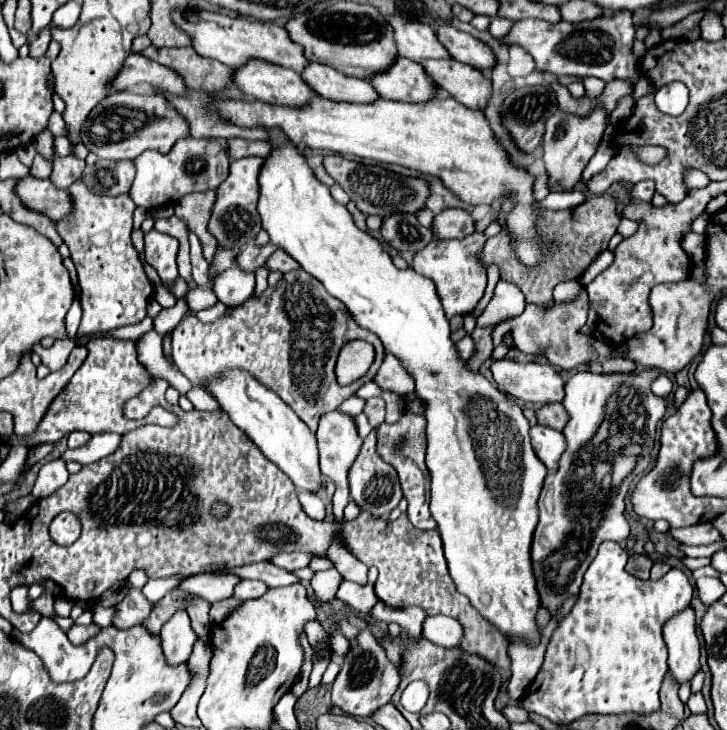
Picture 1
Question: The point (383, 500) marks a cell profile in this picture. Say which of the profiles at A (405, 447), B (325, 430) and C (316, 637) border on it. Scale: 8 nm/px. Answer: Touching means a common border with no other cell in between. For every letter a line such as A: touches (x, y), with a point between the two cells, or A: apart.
A: touches (388, 463)
B: touches (349, 470)
C: apart

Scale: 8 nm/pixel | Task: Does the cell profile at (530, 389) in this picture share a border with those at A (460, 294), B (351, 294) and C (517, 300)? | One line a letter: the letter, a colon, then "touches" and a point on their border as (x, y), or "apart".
A: apart
B: touches (505, 393)
C: apart

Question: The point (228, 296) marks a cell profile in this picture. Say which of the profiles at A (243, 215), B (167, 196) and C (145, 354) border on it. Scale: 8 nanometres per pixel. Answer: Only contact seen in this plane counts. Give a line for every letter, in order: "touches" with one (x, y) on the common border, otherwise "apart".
A: apart
B: apart
C: apart

